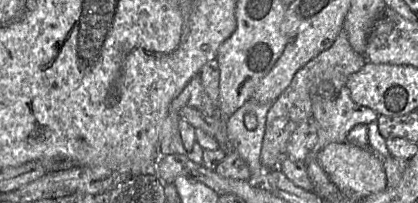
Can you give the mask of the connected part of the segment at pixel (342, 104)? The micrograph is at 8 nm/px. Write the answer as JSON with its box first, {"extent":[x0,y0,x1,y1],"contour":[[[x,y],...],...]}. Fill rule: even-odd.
{"extent":[312,86,379,151],"contour":[[[346,86],[336,98],[316,101],[312,111],[318,134],[314,151],[320,151],[333,142],[346,142],[352,128],[359,124],[368,125],[379,117],[372,109],[356,104]]]}

